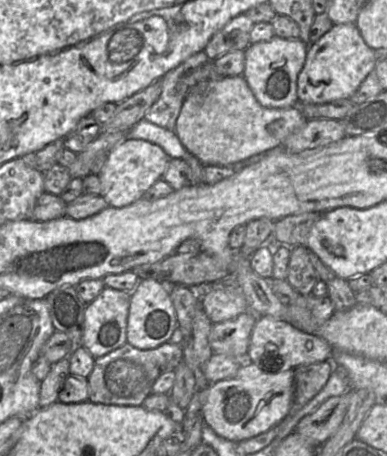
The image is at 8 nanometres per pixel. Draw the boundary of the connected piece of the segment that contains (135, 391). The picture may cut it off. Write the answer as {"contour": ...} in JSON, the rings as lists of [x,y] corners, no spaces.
{"contour":[[[125,343],[121,347],[95,358],[94,366],[87,377],[88,401],[106,405],[139,406],[152,394],[156,379],[164,372],[174,370],[183,359],[180,343],[163,343],[160,346],[141,350]]]}

